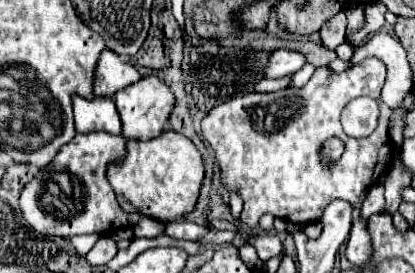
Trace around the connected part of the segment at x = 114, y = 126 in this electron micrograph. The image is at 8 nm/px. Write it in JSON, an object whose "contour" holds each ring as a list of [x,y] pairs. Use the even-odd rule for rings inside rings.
{"contour":[[[74,96],[72,102],[74,102],[76,132],[94,132],[94,130],[104,130],[110,134],[122,132],[122,122],[112,98],[86,100]]]}

